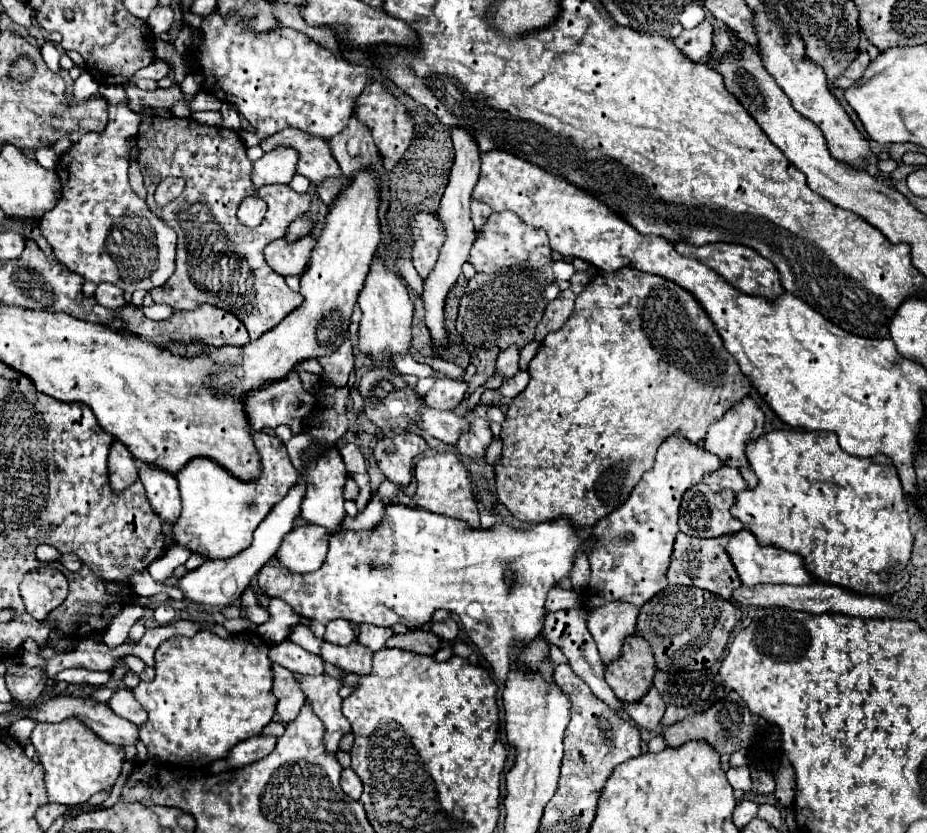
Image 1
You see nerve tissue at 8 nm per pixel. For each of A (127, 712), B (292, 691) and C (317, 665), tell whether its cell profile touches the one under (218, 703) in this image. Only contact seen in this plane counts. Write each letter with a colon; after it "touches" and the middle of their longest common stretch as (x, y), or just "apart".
A: touches (141, 707)
B: touches (272, 691)
C: touches (268, 654)

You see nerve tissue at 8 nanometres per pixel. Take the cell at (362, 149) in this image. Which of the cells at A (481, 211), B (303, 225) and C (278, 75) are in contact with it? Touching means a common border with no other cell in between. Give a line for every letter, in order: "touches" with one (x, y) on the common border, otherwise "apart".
A: apart
B: apart
C: touches (344, 127)

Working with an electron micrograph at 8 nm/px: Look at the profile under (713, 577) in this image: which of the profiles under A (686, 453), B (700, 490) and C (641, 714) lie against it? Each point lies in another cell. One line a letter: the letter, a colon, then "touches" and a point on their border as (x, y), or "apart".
A: touches (670, 559)
B: touches (704, 537)
C: apart

